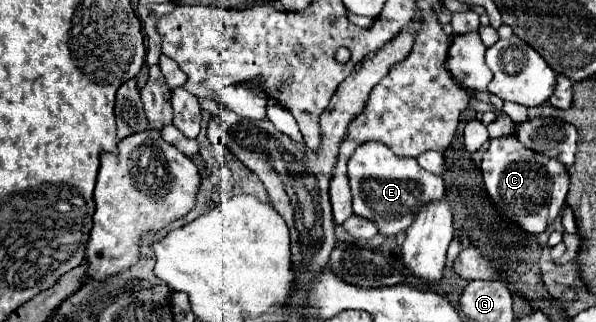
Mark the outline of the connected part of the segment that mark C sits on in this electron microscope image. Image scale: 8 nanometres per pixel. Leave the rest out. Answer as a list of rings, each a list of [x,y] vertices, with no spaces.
[[[515,135],[491,139],[481,161],[483,181],[491,201],[503,215],[513,219],[527,233],[543,233],[565,205],[569,191],[569,175],[563,163],[547,155],[537,155],[525,149]]]

